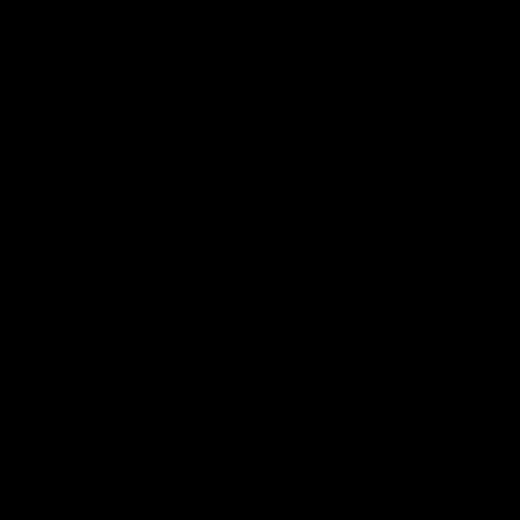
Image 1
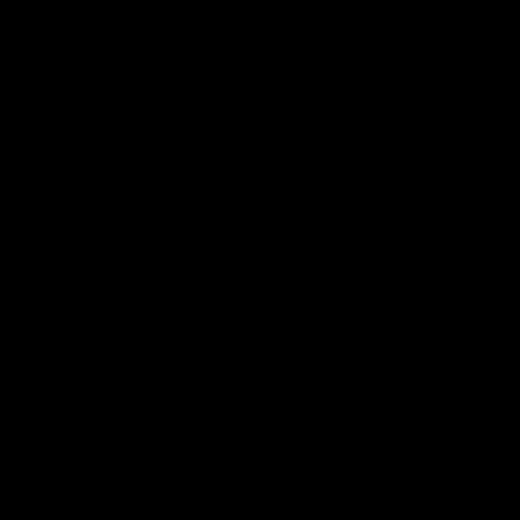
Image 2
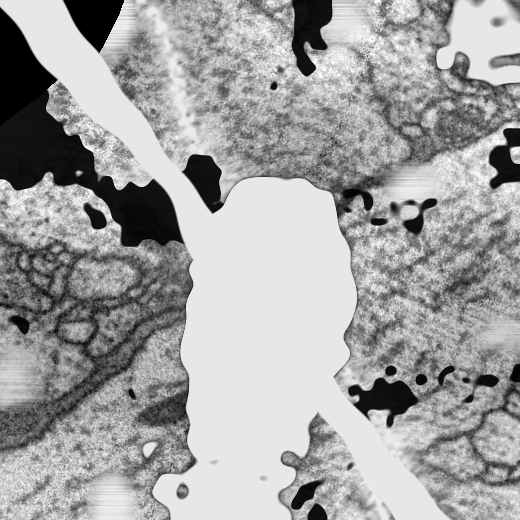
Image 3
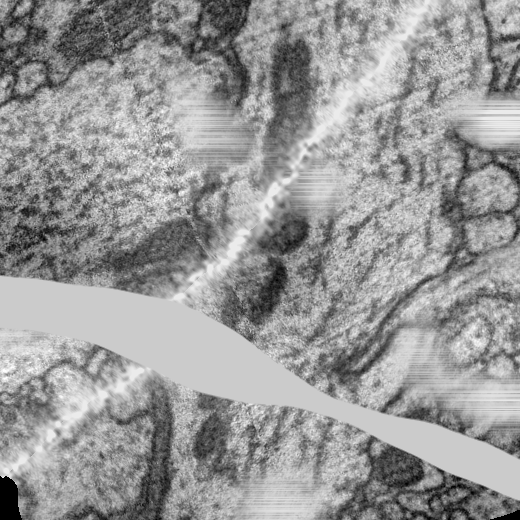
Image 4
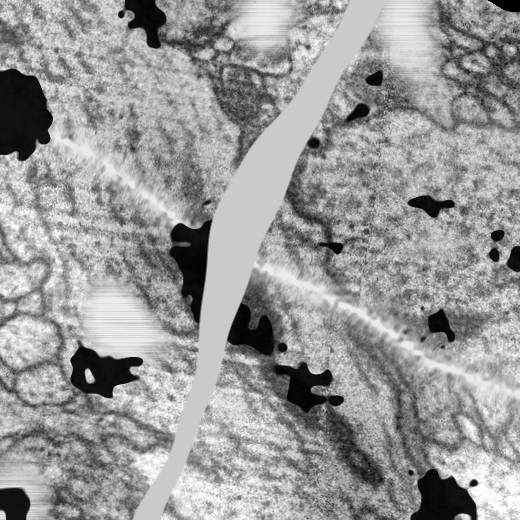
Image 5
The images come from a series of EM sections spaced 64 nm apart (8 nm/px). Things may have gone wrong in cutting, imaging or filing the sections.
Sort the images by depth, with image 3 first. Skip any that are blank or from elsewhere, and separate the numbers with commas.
3, 5, 4

